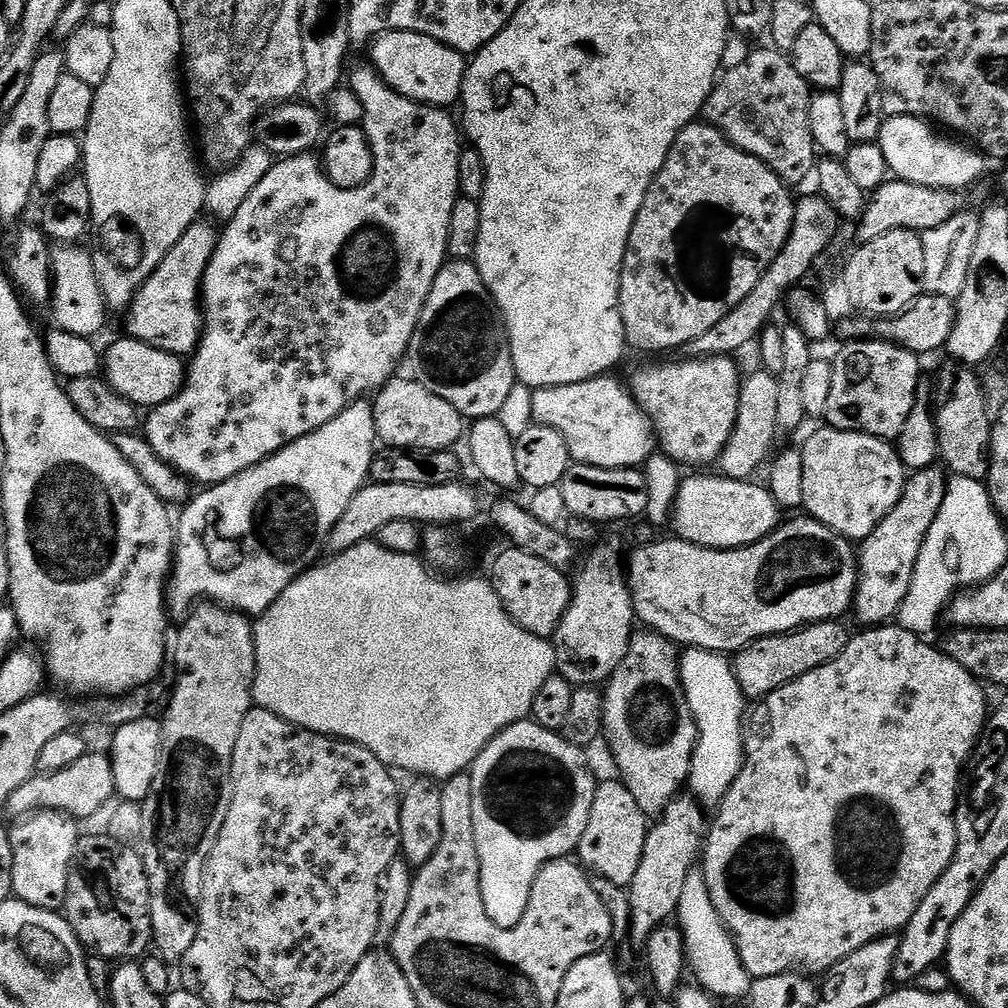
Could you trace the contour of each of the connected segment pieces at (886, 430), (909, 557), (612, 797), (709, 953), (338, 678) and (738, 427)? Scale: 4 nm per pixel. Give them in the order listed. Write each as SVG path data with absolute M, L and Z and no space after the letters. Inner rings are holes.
M849 340L831 361L830 400L823 419L843 432L861 432L896 442L917 402L921 357L889 340Z
M943 467L913 471L904 481L898 506L894 506L894 510L890 510L890 514L886 514L886 518L882 518L882 522L878 522L876 529L859 545L854 613L861 625L884 626L891 621L888 620L891 616L893 619L899 613L914 578L918 554L922 554L926 534L930 534L930 526L934 526L938 510L942 510L947 489L948 480Z
M613 778L605 784L604 781L597 783L594 806L590 806L590 818L586 822L586 830L582 830L575 855L592 876L601 876L627 889L634 874L638 874L638 862L642 860L649 827L649 817L645 816L638 802L634 802L634 794L626 790L623 782Z
M694 870L686 878L686 886L682 886L682 898L676 907L676 916L678 927L684 934L684 950L690 963L691 975L692 972L696 975L695 983L713 998L743 1001L754 978L746 966L742 966L736 941L720 921L718 910L714 910L714 902L710 902L703 871Z
M375 542L359 544L345 552L337 552L331 558L333 560L325 559L317 563L302 573L290 586L286 586L286 590L282 590L278 599L255 621L256 677L252 687L255 707L270 710L270 714L278 714L278 718L286 718L286 722L299 728L323 736L333 736L335 740L349 740L352 744L370 750L370 754L377 756L393 770L401 768L404 772L416 772L412 774L437 782L467 773L480 751L500 731L518 723L519 720L531 717L534 697L538 695L539 688L546 683L546 678L550 678L556 672L556 649L552 647L551 639L522 630L522 626L518 626L518 622L510 618L487 579L441 578L429 571L416 556L394 554L394 550L386 550Z
M757 370L749 380L747 377L741 383L738 416L730 440L726 442L718 461L719 475L729 476L731 480L746 480L755 477L760 467L760 471L765 467L766 461L773 455L772 443L778 434L778 388L777 377L763 370Z

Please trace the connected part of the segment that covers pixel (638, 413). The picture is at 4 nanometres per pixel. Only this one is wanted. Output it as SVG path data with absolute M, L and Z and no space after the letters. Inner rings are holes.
M611 375L596 376L573 384L553 388L537 388L532 393L532 419L542 426L550 426L566 438L573 461L599 468L640 468L654 452L654 433L644 412L632 399L631 391L624 388Z

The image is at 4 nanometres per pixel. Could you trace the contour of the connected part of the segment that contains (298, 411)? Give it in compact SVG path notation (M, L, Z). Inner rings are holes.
M371 66L356 68L353 72L351 69L350 87L362 102L362 127L372 151L374 174L370 174L370 178L362 186L358 186L358 190L332 188L328 192L320 192L318 181L304 180L304 156L286 156L273 163L266 178L262 178L262 182L258 182L258 186L254 186L254 190L246 194L246 202L238 206L238 214L234 214L234 218L230 218L219 233L202 285L204 331L200 337L200 345L187 365L183 388L177 396L170 398L170 402L162 402L151 409L143 421L142 435L150 442L150 446L154 446L154 454L158 454L158 458L162 458L162 462L172 471L179 472L189 481L197 480L200 486L221 484L242 474L242 470L274 455L291 440L297 440L326 426L330 418L346 410L356 400L375 393L397 375L399 368L396 367L408 355L412 335L426 306L426 298L434 286L434 278L438 278L438 274L444 269L448 256L450 213L454 210L454 202L461 199L458 158L462 151L462 132L457 121L455 124L448 113L451 111L443 107L415 104L410 98L398 94Z

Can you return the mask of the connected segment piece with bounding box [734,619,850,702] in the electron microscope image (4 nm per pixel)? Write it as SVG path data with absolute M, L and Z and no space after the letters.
M839 619L819 620L816 624L805 624L794 632L784 632L781 636L763 636L753 644L741 648L734 656L734 667L738 686L744 691L749 701L763 701L764 697L802 678L802 674L810 674L810 670L818 670L818 666L826 666L842 650L846 650L850 632L840 625Z

